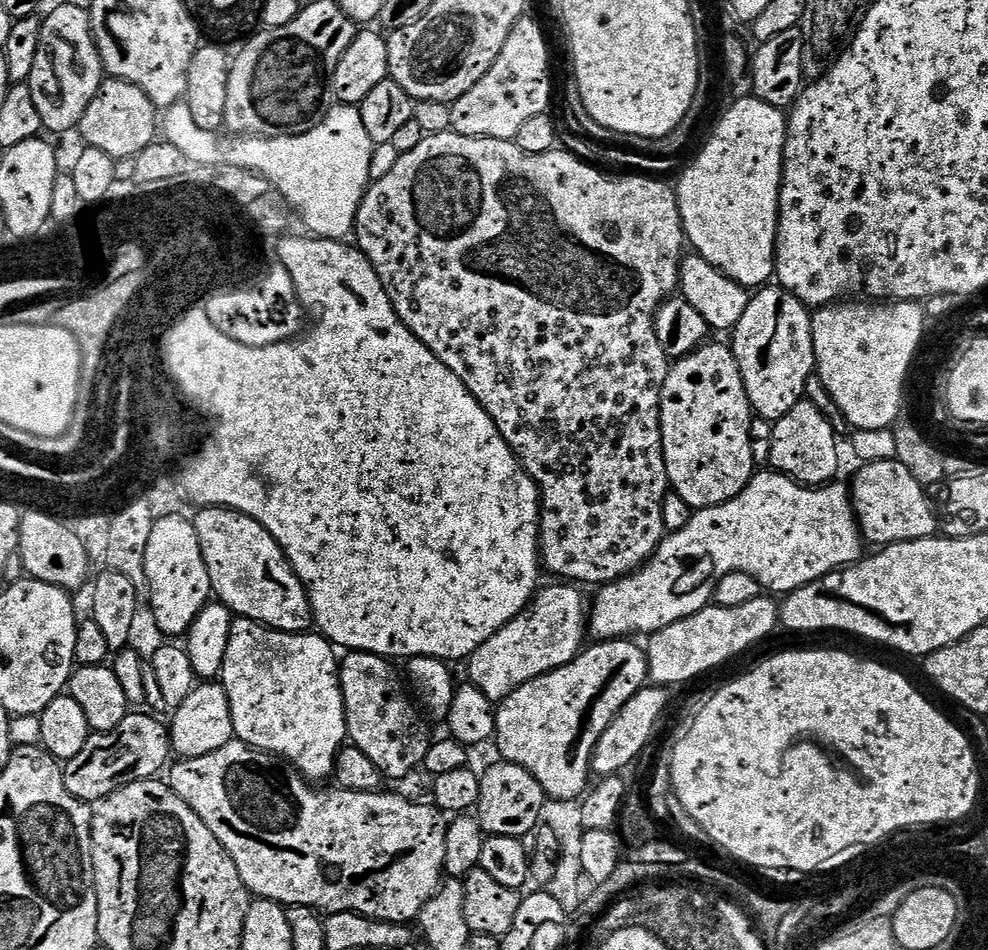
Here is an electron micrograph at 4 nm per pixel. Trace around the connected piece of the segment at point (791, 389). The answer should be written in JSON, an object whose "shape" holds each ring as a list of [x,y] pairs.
{"shape":[[[764,286],[749,299],[746,314],[742,314],[742,322],[731,333],[730,347],[740,366],[740,373],[748,391],[748,398],[754,405],[754,412],[767,422],[780,419],[798,400],[805,399],[808,391],[808,379],[817,371],[816,351],[812,337],[812,318],[803,300],[784,291],[783,287]]]}

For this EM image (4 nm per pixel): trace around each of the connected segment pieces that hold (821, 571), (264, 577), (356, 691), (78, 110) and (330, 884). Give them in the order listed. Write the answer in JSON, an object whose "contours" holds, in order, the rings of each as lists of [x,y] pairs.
{"contours":[[[[775,470],[767,471],[757,471],[749,484],[730,502],[693,511],[690,522],[686,522],[682,530],[665,535],[651,560],[635,572],[603,585],[597,591],[600,593],[596,601],[593,604],[591,601],[590,615],[586,620],[587,631],[591,635],[593,632],[597,641],[636,638],[639,632],[660,632],[666,626],[682,618],[690,618],[694,613],[709,607],[713,603],[716,587],[727,576],[735,577],[739,574],[751,578],[757,585],[760,583],[764,587],[761,589],[769,593],[787,594],[810,582],[821,580],[829,572],[855,564],[865,555],[866,544],[862,539],[860,525],[856,522],[847,483],[805,486]]],[[[207,506],[197,512],[200,513],[194,516],[194,523],[218,600],[237,617],[258,620],[282,632],[308,632],[312,624],[308,617],[310,596],[306,584],[304,588],[291,562],[284,557],[281,541],[245,512]]],[[[353,651],[345,656],[340,660],[340,689],[348,719],[348,740],[382,766],[385,777],[400,780],[423,765],[434,736],[428,733],[421,709],[414,703],[405,677],[396,673],[395,663],[370,652]]],[[[60,4],[45,20],[38,37],[39,51],[36,61],[30,70],[27,83],[34,104],[42,114],[44,128],[52,132],[68,132],[79,129],[86,110],[100,93],[100,86],[106,79],[104,64],[100,60],[100,51],[96,49],[96,41],[92,39],[92,17],[87,7],[79,8],[76,4]]],[[[235,738],[222,750],[214,750],[214,754],[206,754],[202,758],[193,760],[181,759],[173,763],[167,769],[166,780],[172,791],[182,793],[184,801],[189,804],[210,826],[214,838],[222,842],[222,846],[230,854],[234,866],[238,866],[238,874],[242,878],[244,887],[248,889],[253,897],[262,900],[273,900],[276,904],[285,906],[295,906],[298,908],[315,908],[317,913],[331,914],[334,912],[357,912],[363,916],[368,916],[371,920],[385,920],[391,924],[411,925],[419,921],[422,910],[430,898],[439,890],[441,884],[446,879],[444,870],[444,859],[446,858],[446,836],[448,824],[439,808],[428,804],[415,804],[412,800],[407,800],[404,796],[395,796],[387,790],[375,792],[348,792],[343,790],[333,790],[334,792],[319,792],[319,787],[313,786],[305,780],[291,764],[281,762],[277,757],[262,752],[258,748],[250,748]]]]}

